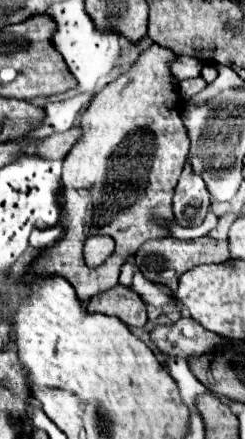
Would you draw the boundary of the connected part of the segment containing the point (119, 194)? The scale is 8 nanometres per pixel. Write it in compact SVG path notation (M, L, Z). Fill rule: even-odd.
M151 44L139 54L137 62L127 72L97 92L87 110L81 114L79 128L83 128L83 138L75 142L73 150L63 160L61 182L63 208L69 212L67 234L55 246L45 248L41 256L31 262L31 270L35 274L59 274L67 278L81 300L113 288L119 282L121 266L131 256L135 256L143 242L169 236L169 230L159 222L175 222L171 212L171 198L187 160L189 138L181 116L183 100L179 96L179 86L175 84L169 68L173 58L175 54L171 50L159 44ZM93 234L109 234L115 240L115 252L97 268L89 268L83 258L83 244Z

